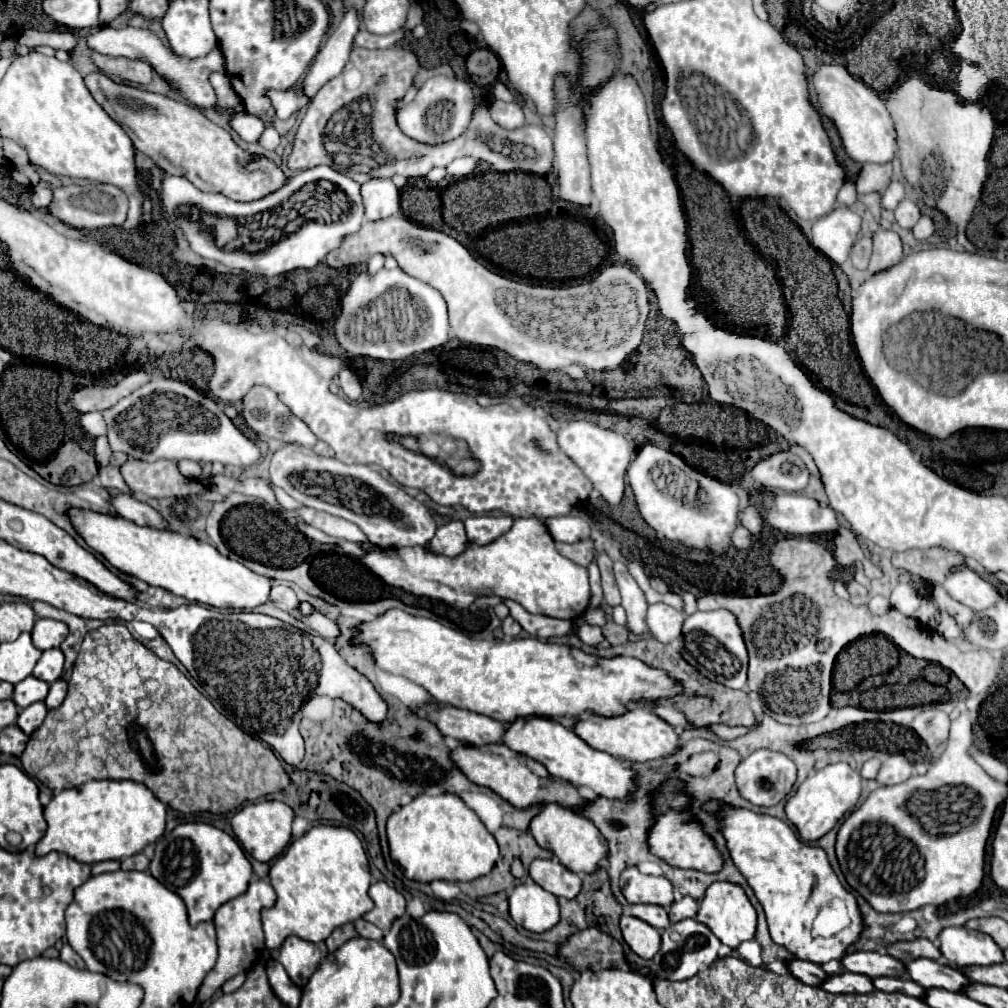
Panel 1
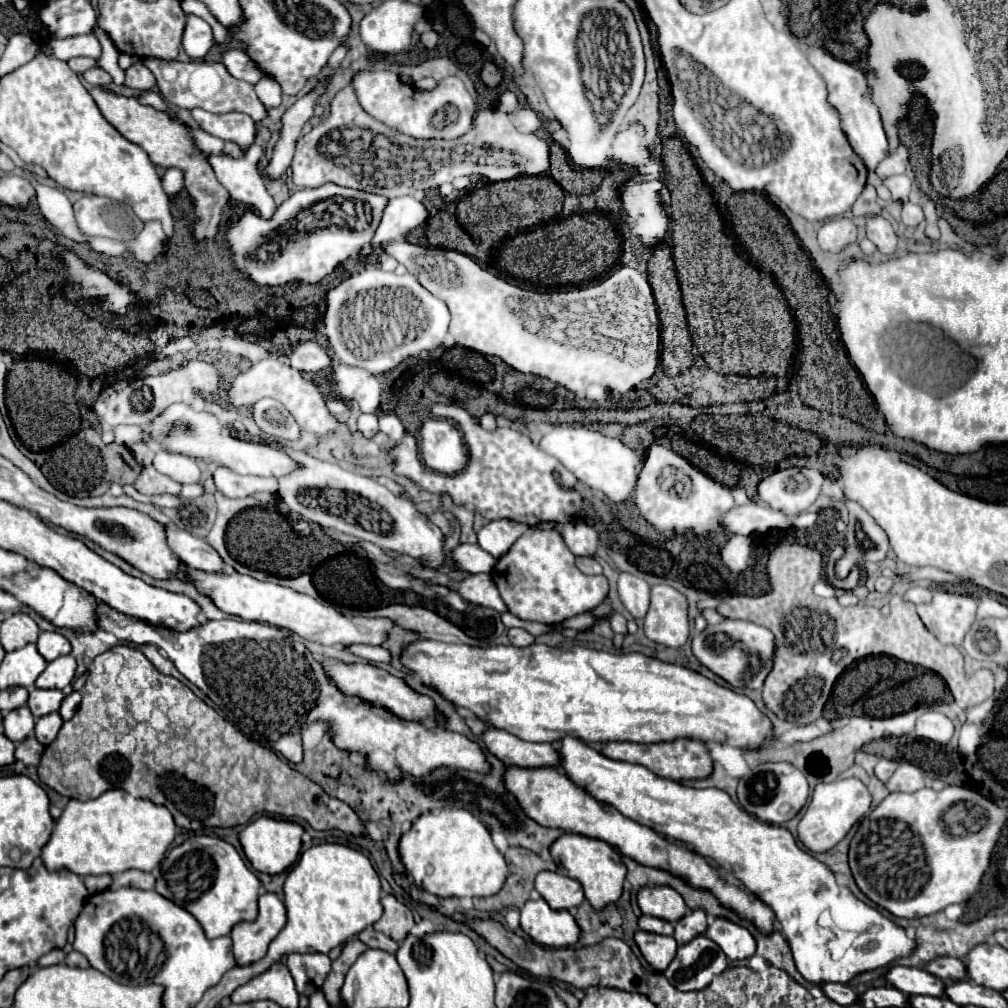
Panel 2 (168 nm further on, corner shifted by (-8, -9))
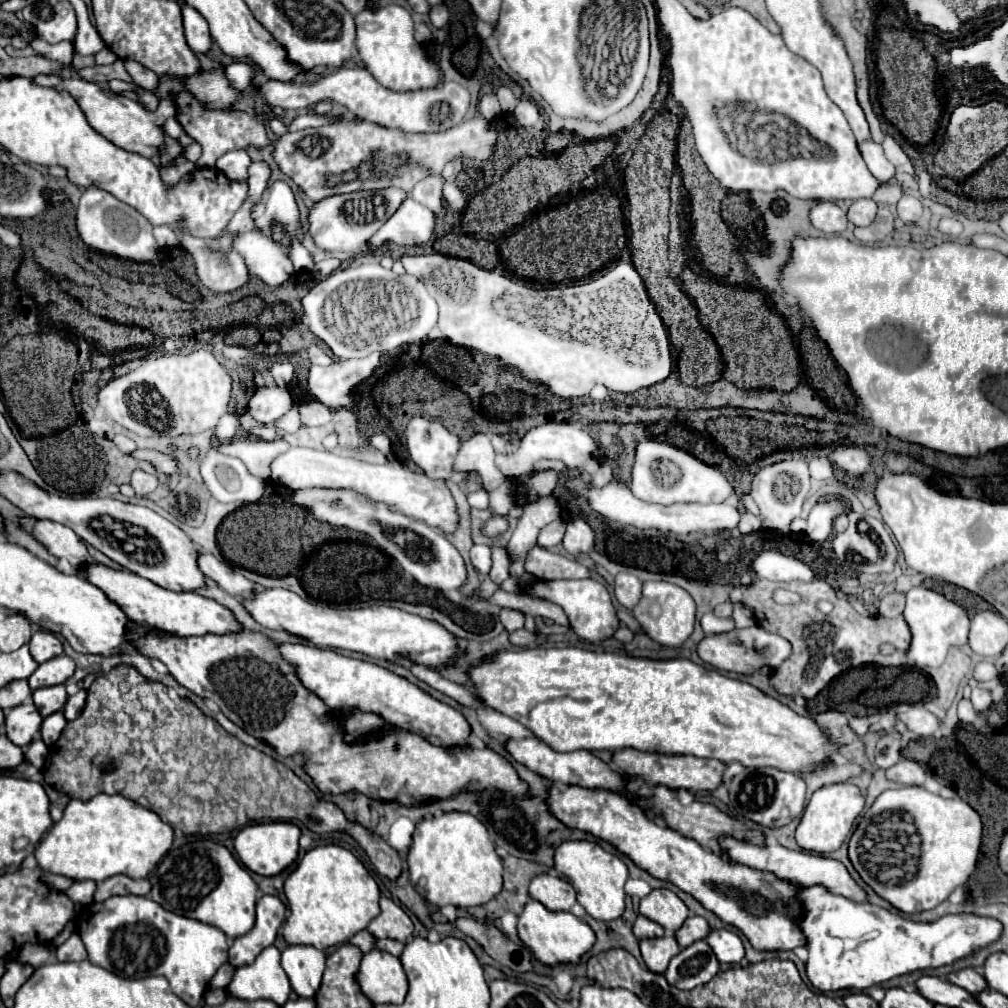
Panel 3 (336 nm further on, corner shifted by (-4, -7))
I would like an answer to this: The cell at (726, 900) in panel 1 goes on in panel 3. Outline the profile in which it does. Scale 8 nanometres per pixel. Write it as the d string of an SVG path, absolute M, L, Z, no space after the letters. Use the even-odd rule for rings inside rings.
M713 929L707 939L705 939L713 953L717 955L719 963L739 963L745 957L743 943L737 933L727 931L727 929Z

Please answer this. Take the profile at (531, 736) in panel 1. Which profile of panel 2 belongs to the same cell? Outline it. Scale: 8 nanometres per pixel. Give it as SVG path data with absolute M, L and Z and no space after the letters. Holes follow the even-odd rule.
M565 737L565 741L557 745L557 751L561 755L561 765L567 771L569 779L577 781L577 785L585 787L593 797L597 797L599 801L609 801L625 817L647 825L669 839L677 839L691 845L691 849L703 855L705 859L735 873L735 877L741 879L751 893L755 893L773 909L781 925L781 933L791 945L795 965L809 983L849 983L861 973L887 967L889 963L903 957L911 957L917 949L917 939L911 939L903 927L881 915L875 907L857 899L847 887L837 885L833 871L829 871L827 865L819 863L803 849L799 849L793 835L785 827L755 819L753 815L745 813L737 803L733 803L725 791L685 787L677 781L657 777L643 765L613 761L603 753L591 749L583 741L573 741L573 737Z

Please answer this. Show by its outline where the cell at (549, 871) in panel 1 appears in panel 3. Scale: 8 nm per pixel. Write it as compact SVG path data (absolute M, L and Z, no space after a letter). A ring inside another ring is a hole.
M553 873L537 875L531 881L529 895L543 903L549 911L569 911L575 905L575 889Z

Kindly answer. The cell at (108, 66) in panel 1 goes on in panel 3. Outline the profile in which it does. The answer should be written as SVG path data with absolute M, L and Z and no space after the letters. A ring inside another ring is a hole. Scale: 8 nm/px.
M125 61L125 69L131 75L133 83L139 85L139 87L143 87L143 89L147 89L147 91L153 91L157 87L157 83L159 83L159 77L151 69L143 67L137 61Z

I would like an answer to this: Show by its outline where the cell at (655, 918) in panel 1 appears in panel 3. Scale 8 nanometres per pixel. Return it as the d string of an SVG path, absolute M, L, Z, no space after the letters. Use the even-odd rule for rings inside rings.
M639 915L633 925L633 933L637 939L647 939L647 937L663 937L665 929L659 923L653 923L651 919Z

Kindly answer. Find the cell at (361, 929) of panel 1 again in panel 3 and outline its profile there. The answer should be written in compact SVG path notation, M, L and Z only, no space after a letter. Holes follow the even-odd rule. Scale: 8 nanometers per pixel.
M377 939L377 941L375 941L375 947L381 949L381 951L391 953L391 955L395 955L395 957L399 957L405 945L403 945L401 941L395 941L395 939Z

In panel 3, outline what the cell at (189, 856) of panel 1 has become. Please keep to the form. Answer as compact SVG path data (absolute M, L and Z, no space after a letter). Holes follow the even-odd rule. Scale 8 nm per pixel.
M195 839L169 851L157 865L155 879L157 883L149 893L153 901L177 915L213 925L229 939L245 935L255 923L257 883L227 847L211 839Z

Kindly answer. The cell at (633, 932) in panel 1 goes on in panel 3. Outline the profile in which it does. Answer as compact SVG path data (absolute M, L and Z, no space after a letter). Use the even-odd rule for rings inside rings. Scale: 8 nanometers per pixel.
M665 935L661 939L641 939L639 945L643 961L653 973L665 973L671 957L675 957L681 951L673 935Z

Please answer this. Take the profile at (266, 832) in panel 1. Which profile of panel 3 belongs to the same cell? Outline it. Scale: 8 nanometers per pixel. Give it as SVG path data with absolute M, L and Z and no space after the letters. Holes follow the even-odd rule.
M273 821L273 823L251 823L247 827L243 827L237 837L235 837L235 851L241 859L241 863L257 873L257 875L277 875L281 873L285 867L289 867L299 853L299 837L301 831L297 825L293 823L283 823L283 821Z

